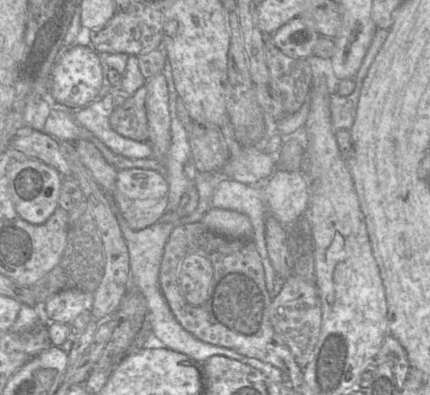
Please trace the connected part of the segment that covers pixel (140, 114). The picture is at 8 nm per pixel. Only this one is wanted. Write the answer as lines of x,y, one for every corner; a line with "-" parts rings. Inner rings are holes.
142,86
109,117
111,128
118,134
139,142
148,142
149,128
145,109
146,86

